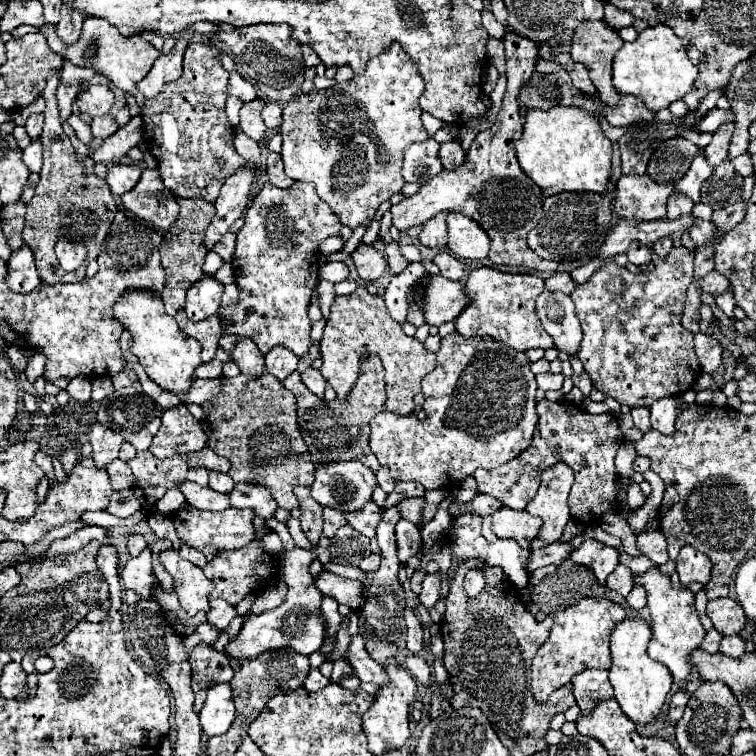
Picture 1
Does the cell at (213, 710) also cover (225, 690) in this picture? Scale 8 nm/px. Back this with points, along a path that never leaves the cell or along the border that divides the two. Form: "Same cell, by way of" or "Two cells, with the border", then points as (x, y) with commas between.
Same cell, by way of (217, 700)

